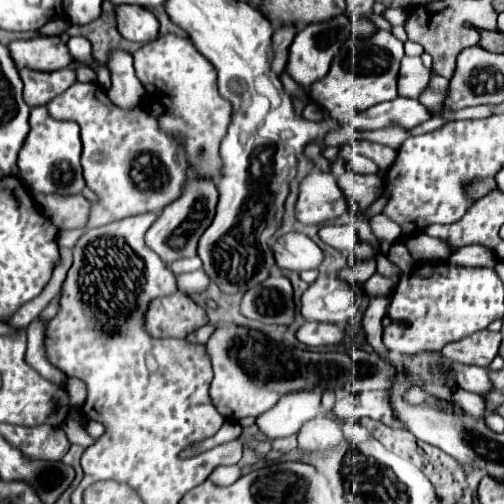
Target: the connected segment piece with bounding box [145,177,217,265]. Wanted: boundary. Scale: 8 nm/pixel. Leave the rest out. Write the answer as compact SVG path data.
M189 177L183 195L171 205L167 205L157 217L157 221L151 225L151 229L145 233L147 247L155 251L167 265L171 265L177 259L197 255L197 241L203 235L203 231L211 225L215 217L215 205L217 205L217 187L213 185L213 181Z

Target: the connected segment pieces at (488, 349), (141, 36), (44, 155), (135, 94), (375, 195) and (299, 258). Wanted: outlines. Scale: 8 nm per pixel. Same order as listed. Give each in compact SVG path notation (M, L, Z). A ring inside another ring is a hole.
M483 329L483 331L477 331L469 337L463 337L459 341L447 343L441 349L441 353L449 361L487 367L495 359L495 355L499 351L499 343L501 343L501 333L493 333L489 329Z
M119 5L115 7L115 19L117 19L117 29L119 33L137 43L147 43L157 37L159 23L149 9L141 5Z
M33 107L29 115L29 135L19 149L17 165L19 179L29 189L29 193L61 193L75 195L85 187L81 173L81 139L79 125L75 121L57 121L51 119L45 107Z
M113 51L107 67L111 71L111 89L107 91L111 103L125 111L141 105L145 93L143 85L139 85L139 79L135 77L133 57L125 51Z
M353 171L339 175L337 185L345 197L357 205L357 209L367 209L367 205L379 199L385 189L383 181L377 175L357 175Z
M285 233L279 237L273 245L275 263L281 269L291 271L305 271L305 269L317 269L323 261L323 251L303 233Z

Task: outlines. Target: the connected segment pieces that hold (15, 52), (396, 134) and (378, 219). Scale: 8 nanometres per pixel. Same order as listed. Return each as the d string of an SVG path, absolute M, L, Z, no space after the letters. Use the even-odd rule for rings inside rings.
M57 37L19 39L7 47L19 69L29 67L35 71L57 71L73 63L67 45Z
M389 125L387 129L375 129L375 131L359 131L357 139L367 139L373 143L381 143L387 145L395 151L399 151L399 147L403 145L403 141L409 137L409 131L399 127L399 125Z
M383 213L371 217L371 229L373 229L373 235L377 239L385 239L389 243L395 243L397 237L401 235L401 227L393 219L383 215Z

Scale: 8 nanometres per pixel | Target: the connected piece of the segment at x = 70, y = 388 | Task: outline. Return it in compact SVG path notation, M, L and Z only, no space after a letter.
M67 379L67 393L69 393L69 399L71 399L71 405L73 407L81 407L83 401L85 401L85 385L83 381L79 379Z

